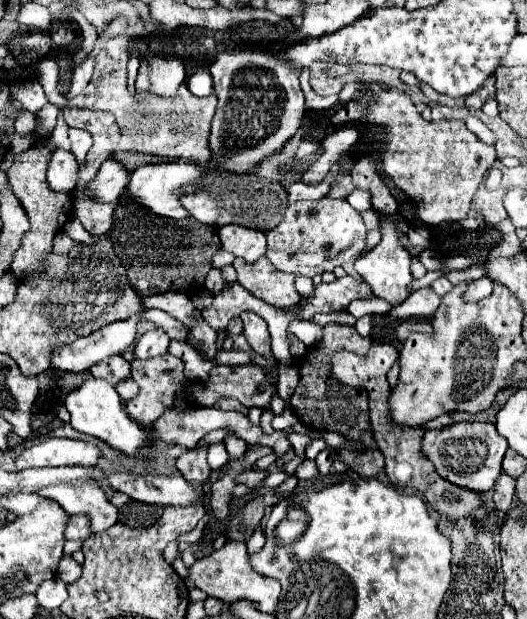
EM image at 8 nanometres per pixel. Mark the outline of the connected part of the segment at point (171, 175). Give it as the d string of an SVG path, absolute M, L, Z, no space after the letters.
M166 162L166 164L144 164L132 172L132 180L128 184L128 198L132 198L134 204L140 204L144 210L164 216L164 218L186 218L188 212L184 206L180 206L180 190L182 188L194 188L196 180L204 172L202 166L192 164L178 164L178 162Z

